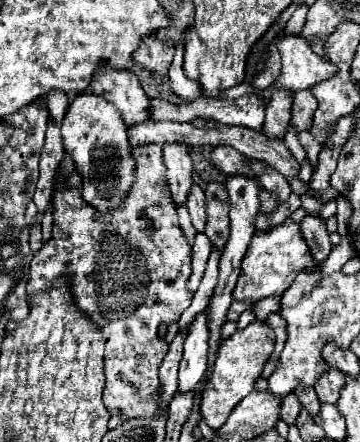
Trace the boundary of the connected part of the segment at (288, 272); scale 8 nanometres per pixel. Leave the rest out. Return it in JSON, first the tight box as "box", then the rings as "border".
{"box":[233,219,317,301],"border":[[[287,219],[285,223],[273,227],[267,233],[255,233],[251,239],[251,245],[243,257],[241,275],[237,281],[237,287],[233,291],[235,301],[259,301],[269,295],[283,295],[287,287],[293,283],[297,273],[313,271],[317,267],[303,235],[299,229],[299,223]]]}

